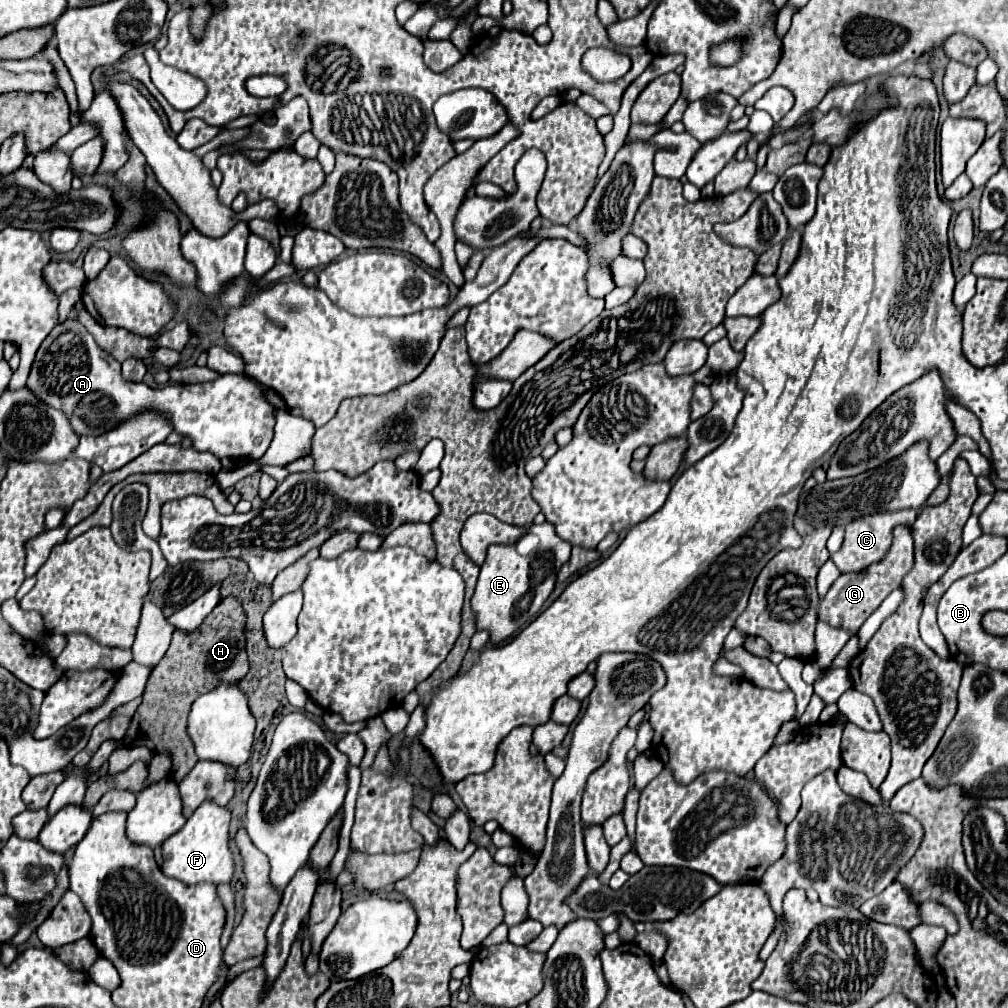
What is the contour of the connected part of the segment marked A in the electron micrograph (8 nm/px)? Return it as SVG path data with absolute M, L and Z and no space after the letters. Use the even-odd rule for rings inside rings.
M71 318L57 324L39 346L27 388L49 406L63 410L79 436L103 434L139 410L157 410L171 414L175 432L189 436L195 450L213 452L217 458L261 458L275 426L275 406L267 404L261 386L243 374L225 374L203 384L169 384L163 390L127 382L121 376L121 364L97 346L79 320Z

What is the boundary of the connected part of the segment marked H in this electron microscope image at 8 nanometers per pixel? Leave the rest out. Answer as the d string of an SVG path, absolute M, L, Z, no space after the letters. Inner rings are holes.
M227 596L213 608L213 612L203 620L203 624L197 630L175 630L169 650L149 676L149 682L143 692L143 702L131 720L123 744L143 744L149 746L153 752L171 752L171 776L175 782L181 782L199 760L193 752L193 742L189 742L189 736L185 734L185 724L193 700L213 690L221 680L239 682L247 674L247 670L249 660L245 652L245 612L241 610L241 600L237 600L235 596ZM187 664L193 664L195 668L187 672Z

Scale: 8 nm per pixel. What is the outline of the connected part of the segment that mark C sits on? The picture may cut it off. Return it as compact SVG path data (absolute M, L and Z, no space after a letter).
M909 508L909 510L901 510L901 512L875 512L875 516L861 516L861 520L853 520L853 524L845 526L845 540L843 540L841 548L831 556L831 560L837 564L837 568L841 572L859 572L859 570L867 568L869 564L879 562L891 546L893 528L899 524L913 526L915 514L917 512Z

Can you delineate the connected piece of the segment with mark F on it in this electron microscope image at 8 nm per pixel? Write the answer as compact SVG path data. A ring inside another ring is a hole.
M205 800L187 820L187 824L163 842L163 874L185 884L231 882L235 860L229 850L229 824L231 810L227 806L219 806L213 800Z

